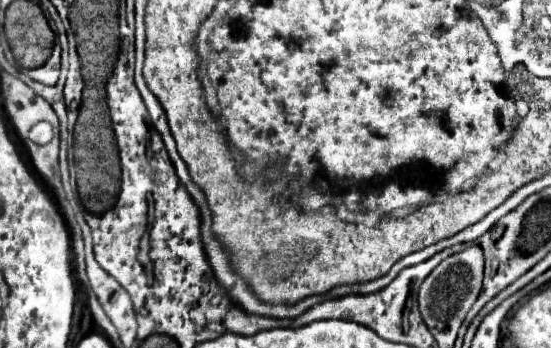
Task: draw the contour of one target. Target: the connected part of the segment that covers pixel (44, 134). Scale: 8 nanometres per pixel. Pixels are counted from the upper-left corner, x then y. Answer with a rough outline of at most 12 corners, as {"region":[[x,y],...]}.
{"region":[[39,120],[31,128],[29,139],[41,146],[53,140],[53,126]]}

